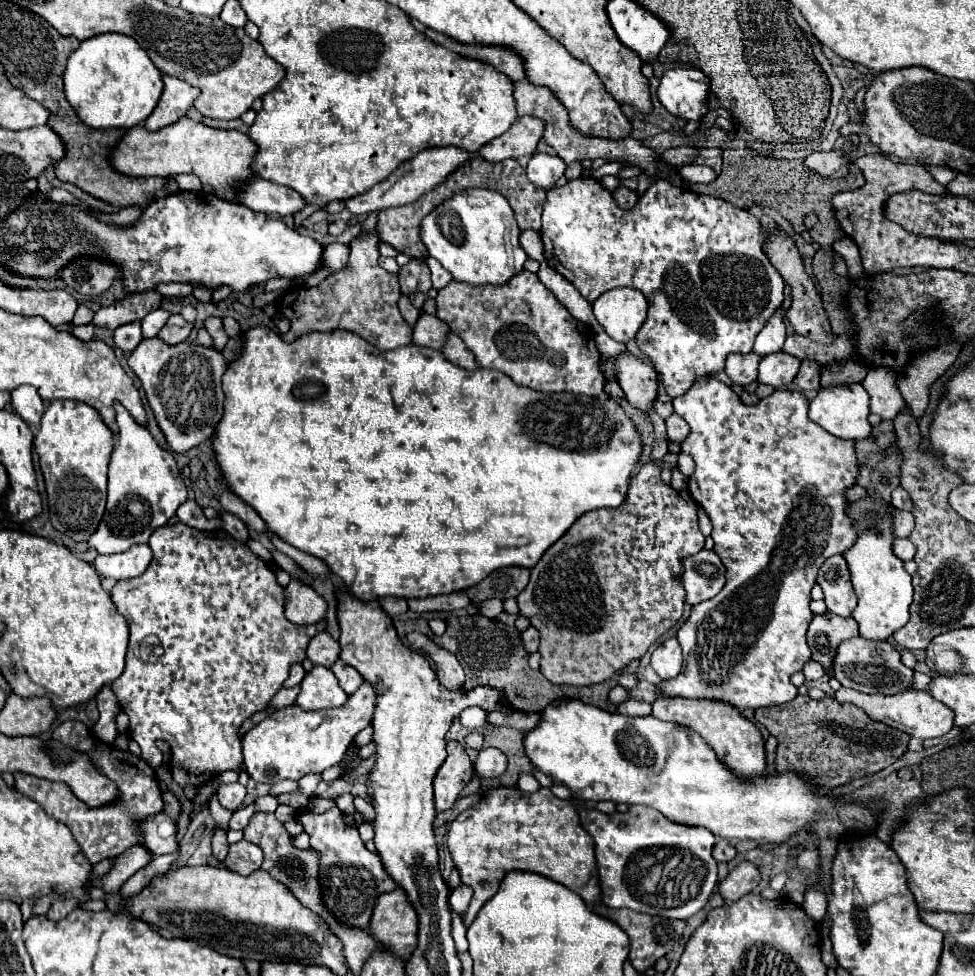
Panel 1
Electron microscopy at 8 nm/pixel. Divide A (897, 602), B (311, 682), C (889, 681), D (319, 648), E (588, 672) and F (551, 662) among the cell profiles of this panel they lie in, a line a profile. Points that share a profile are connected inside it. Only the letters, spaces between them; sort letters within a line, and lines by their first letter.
A
B
C
D
E F

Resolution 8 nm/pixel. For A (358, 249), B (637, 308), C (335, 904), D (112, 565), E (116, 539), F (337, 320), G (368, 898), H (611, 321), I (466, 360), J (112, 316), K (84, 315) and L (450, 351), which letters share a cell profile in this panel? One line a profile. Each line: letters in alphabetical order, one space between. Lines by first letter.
A F
B H
C G
D
E
I L
J
K

